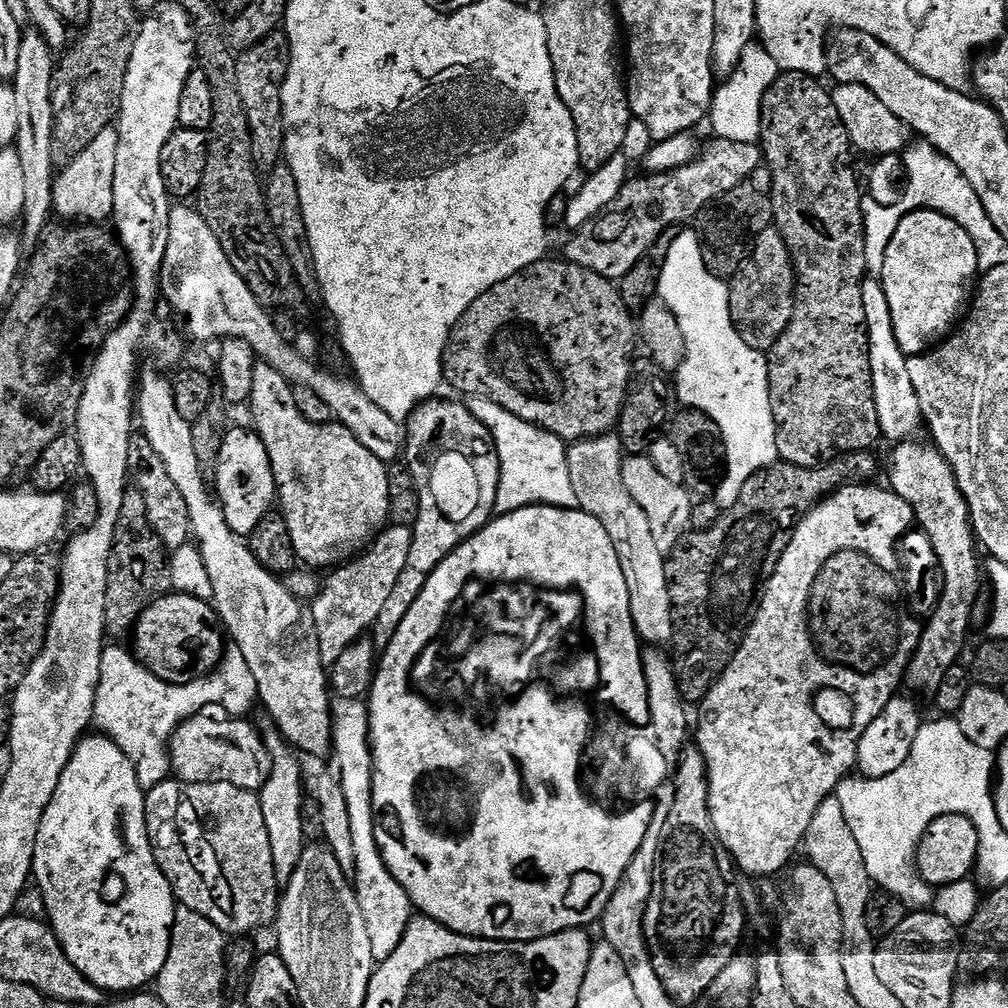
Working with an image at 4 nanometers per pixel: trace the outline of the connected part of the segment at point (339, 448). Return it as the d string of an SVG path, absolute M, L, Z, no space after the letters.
M256 363L253 368L253 390L250 399L250 407L252 406L252 420L254 431L259 436L261 442L266 446L266 454L270 458L270 466L274 482L276 483L276 500L278 501L279 511L282 513L286 526L290 530L290 538L294 542L294 550L296 551L297 561L301 565L307 566L309 569L328 568L339 566L347 561L352 560L389 523L388 514L388 468L385 461L374 458L374 454L370 454L370 450L366 450L366 446L362 446L362 442L358 442L358 438L354 438L354 434L350 434L350 430L346 430L338 422L330 424L315 424L306 418L302 418L302 414L298 410L298 406L294 406L294 398L292 397L293 385L289 384L286 378L282 378L282 374L278 374L278 370L274 370L268 364Z

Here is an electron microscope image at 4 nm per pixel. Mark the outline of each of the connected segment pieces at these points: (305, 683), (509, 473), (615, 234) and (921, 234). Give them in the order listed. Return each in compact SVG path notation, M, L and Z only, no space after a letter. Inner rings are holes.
M148 372L139 377L138 391L134 396L134 412L138 417L138 428L148 440L150 447L154 448L157 457L162 460L170 479L177 486L177 490L185 498L186 510L189 512L191 535L194 544L200 549L202 562L210 578L212 587L211 603L218 617L219 623L226 629L231 643L236 645L246 658L250 671L254 674L257 683L259 703L264 703L263 711L271 716L280 735L293 749L305 752L308 756L324 756L332 752L332 718L330 715L330 676L326 671L324 660L320 657L318 634L311 619L306 618L301 601L290 594L287 583L277 578L268 569L263 568L254 558L247 543L230 530L224 517L224 511L213 493L210 484L204 481L205 469L194 455L194 438L192 425L182 414L178 414L178 406L174 406L172 393L172 380L169 377L159 376L156 372Z
M472 398L467 401L467 406L474 418L478 418L478 422L486 426L496 443L496 453L500 459L500 481L492 507L496 516L505 516L514 510L529 508L531 504L548 504L552 508L577 507L574 488L570 486L565 441L537 424L510 414L510 410L498 406L492 400Z
M712 138L705 148L703 145L697 151L691 162L681 168L643 174L637 180L629 179L608 208L591 223L582 225L568 236L563 255L567 263L588 268L607 280L620 282L634 269L646 250L662 239L667 228L684 224L687 220L689 223L704 205L734 190L734 186L748 182L751 172L761 164L762 148L759 143Z
M930 208L906 212L891 231L878 279L890 306L898 346L905 356L918 356L939 345L953 331L978 280L978 254L962 225Z

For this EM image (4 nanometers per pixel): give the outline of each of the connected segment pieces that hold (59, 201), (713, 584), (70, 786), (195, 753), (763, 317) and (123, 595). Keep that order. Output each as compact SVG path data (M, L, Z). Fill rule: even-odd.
M115 127L102 130L78 158L59 169L52 182L52 206L55 215L64 222L104 222L112 214L112 186L114 158L118 152L118 134Z
M875 451L867 452L847 452L841 456L835 456L830 462L819 464L816 468L803 468L802 466L794 466L793 464L785 464L777 462L771 468L766 468L756 472L742 486L740 497L736 499L736 503L727 509L721 515L720 519L714 522L712 526L705 532L689 531L687 535L677 544L675 550L667 557L667 568L665 576L668 579L668 590L670 598L670 606L672 607L672 638L670 641L670 649L672 648L672 656L670 655L670 663L676 674L676 684L680 688L680 696L685 702L699 702L704 699L704 695L711 690L713 684L720 679L720 675L724 672L724 667L732 661L732 654L736 651L745 631L746 625L749 623L750 617L754 612L754 605L758 600L758 593L761 591L762 585L772 577L772 571L775 570L776 564L780 561L780 555L786 550L788 545L788 537L793 528L796 527L800 517L806 515L811 508L816 507L826 496L831 496L837 488L847 485L849 482L872 482L876 476L876 456Z
M88 734L81 739L72 751L72 757L62 770L58 778L58 786L50 798L50 806L42 814L42 822L38 830L38 838L34 846L34 862L32 863L32 875L34 884L40 887L40 896L44 899L44 908L48 911L47 923L52 933L58 938L66 958L74 962L74 966L88 979L95 988L100 988L106 994L132 994L137 990L153 983L160 975L162 966L166 966L166 954L170 950L170 934L172 933L172 922L176 913L178 903L172 895L169 882L165 879L152 853L152 846L148 840L146 822L144 818L145 791L140 788L135 770L127 757L116 744L103 734Z
M199 714L177 726L168 747L171 775L182 783L226 782L242 790L256 792L264 782L270 757L259 731L244 718L215 720L210 714Z
M769 226L758 234L747 260L740 265L728 284L730 318L746 346L762 353L769 353L780 335L790 326L790 318L796 301L796 272L782 234L775 226Z
M135 490L129 491L120 504L120 522L116 525L112 556L108 560L104 622L109 637L122 635L124 627L128 623L129 627L156 599L163 589L160 587L165 587L166 584L169 557L158 534L147 522L146 508L139 493Z

